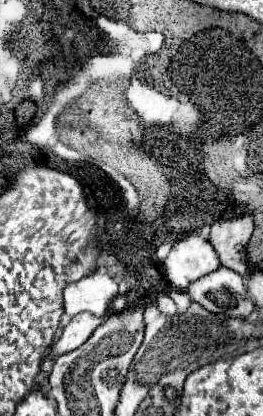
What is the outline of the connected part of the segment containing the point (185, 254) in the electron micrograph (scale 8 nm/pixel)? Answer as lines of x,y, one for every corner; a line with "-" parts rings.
188,233
174,243
162,265
168,282
184,291
192,281
216,271
220,259
206,237

